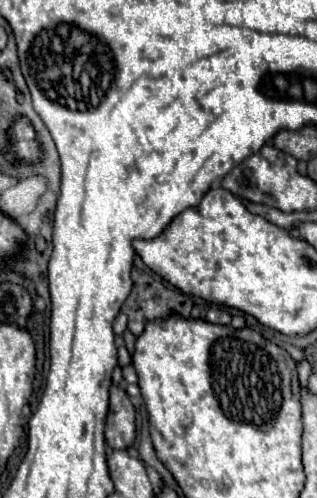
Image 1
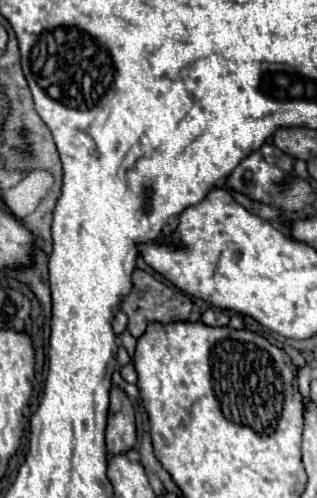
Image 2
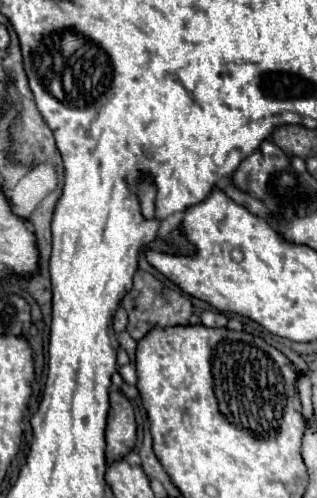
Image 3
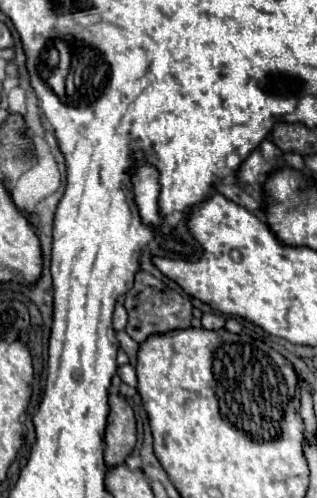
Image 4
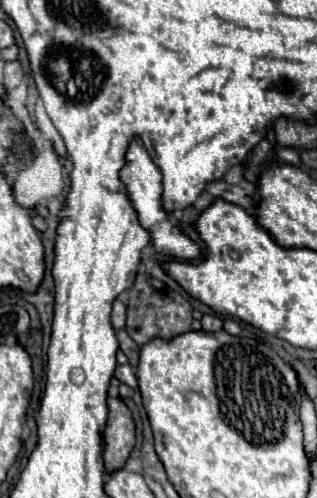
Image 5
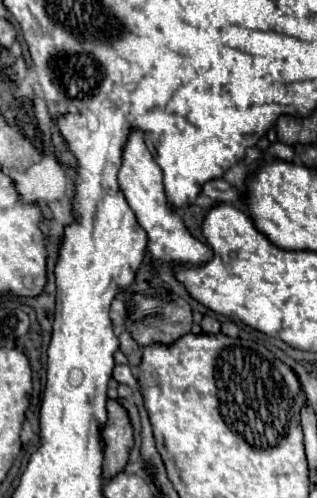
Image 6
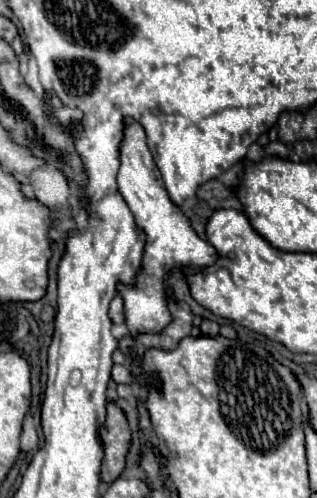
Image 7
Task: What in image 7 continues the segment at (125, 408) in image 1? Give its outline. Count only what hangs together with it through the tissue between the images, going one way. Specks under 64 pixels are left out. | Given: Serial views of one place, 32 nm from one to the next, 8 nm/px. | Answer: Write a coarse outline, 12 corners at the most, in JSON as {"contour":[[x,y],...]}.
{"contour":[[116,402],[108,416],[100,438],[104,462],[100,478],[112,482],[126,466],[132,430]]}

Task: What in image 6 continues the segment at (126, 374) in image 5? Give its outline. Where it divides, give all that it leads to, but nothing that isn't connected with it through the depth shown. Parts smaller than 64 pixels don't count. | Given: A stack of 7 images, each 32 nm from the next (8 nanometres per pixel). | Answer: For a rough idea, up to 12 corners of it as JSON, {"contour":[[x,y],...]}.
{"contour":[[116,366],[114,378],[130,388],[138,386],[130,366]]}

